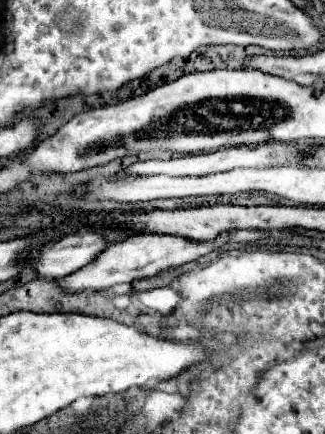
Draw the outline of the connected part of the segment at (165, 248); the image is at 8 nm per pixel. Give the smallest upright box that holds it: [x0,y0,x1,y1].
[54,229,286,293]

